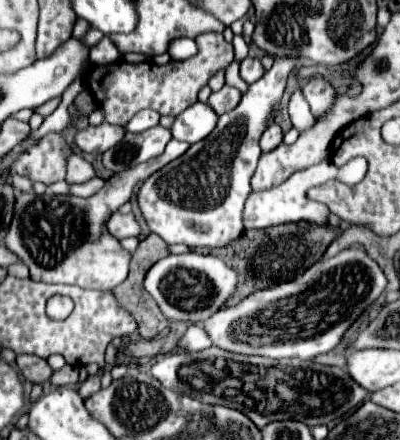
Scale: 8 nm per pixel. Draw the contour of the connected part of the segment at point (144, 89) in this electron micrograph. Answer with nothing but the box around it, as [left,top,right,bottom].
[85,33,233,127]

